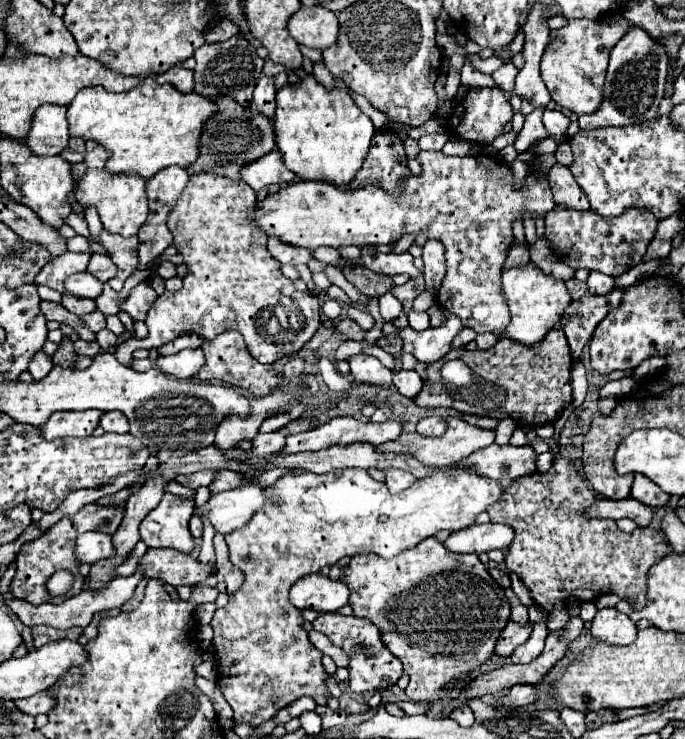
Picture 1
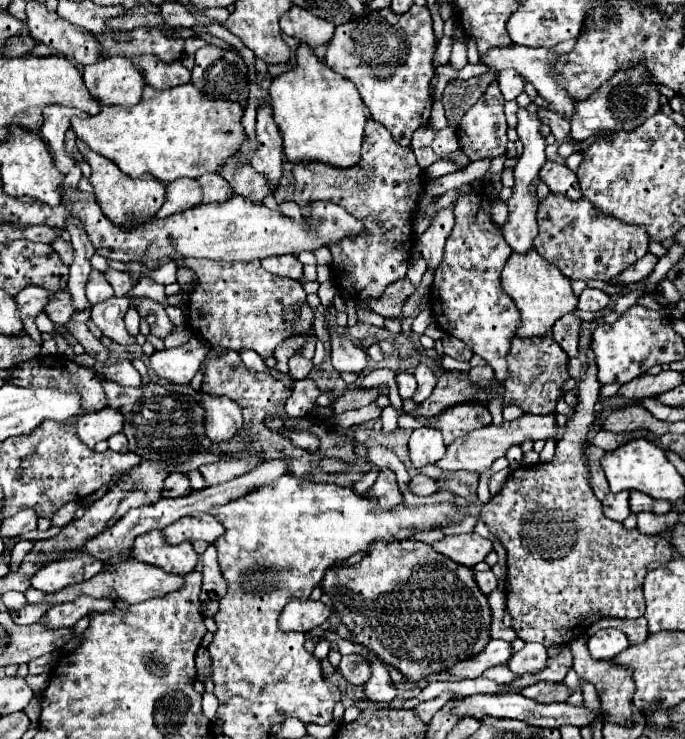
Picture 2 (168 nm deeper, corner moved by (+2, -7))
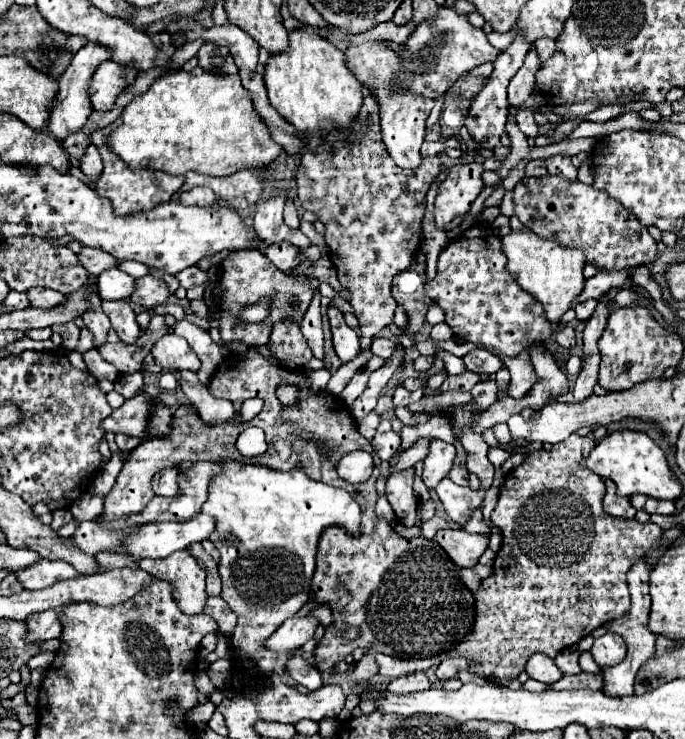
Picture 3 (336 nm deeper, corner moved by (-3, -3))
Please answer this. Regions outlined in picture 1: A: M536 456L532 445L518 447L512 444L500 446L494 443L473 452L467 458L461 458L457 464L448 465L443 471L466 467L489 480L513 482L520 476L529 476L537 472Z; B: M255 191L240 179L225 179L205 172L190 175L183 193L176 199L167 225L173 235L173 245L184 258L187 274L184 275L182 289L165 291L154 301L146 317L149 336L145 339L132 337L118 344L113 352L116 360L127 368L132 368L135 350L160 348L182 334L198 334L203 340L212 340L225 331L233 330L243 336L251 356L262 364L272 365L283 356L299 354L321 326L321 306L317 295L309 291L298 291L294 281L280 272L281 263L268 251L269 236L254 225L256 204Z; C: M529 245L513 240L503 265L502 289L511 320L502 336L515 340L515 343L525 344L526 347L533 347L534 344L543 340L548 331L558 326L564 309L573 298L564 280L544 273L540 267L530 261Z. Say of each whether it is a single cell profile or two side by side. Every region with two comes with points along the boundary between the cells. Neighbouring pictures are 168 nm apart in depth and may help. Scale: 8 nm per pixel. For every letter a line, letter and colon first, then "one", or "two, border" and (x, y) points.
A: one
B: one
C: two, border (529, 261), (520, 266), (503, 269)

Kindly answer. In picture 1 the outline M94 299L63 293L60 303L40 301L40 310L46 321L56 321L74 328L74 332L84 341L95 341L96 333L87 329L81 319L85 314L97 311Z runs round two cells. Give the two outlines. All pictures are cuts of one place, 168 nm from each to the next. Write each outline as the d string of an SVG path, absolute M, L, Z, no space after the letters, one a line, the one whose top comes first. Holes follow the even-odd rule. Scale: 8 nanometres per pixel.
M63 293L59 304L62 304L71 314L82 317L85 314L97 311L94 301L91 298L81 298L81 296Z
M40 301L40 310L42 315L46 317L46 321L56 321L59 324L66 324L70 328L74 328L74 332L79 338L84 341L95 341L96 333L87 329L86 324L83 324L81 317L71 314L57 302Z

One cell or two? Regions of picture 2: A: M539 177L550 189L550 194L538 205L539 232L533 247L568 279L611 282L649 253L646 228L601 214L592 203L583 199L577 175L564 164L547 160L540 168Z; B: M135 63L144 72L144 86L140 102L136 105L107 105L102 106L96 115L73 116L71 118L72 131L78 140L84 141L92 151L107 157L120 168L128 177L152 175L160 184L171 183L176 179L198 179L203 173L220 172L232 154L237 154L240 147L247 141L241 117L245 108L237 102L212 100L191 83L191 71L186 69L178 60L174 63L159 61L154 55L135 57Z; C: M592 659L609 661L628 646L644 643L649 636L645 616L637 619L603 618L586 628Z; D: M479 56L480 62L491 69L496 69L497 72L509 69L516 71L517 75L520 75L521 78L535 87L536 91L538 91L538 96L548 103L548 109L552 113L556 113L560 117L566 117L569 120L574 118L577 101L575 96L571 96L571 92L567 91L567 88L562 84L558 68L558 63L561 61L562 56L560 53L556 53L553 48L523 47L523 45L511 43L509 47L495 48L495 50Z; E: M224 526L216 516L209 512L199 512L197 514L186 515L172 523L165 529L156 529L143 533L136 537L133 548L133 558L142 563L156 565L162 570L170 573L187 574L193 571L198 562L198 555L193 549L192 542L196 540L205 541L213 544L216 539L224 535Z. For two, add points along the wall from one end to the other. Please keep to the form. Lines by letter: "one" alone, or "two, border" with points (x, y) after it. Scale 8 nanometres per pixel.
A: two, border (550, 192), (561, 194), (573, 201), (582, 198)
B: two, border (190, 82), (184, 82), (178, 86), (163, 89), (147, 85)
C: two, border (590, 635), (599, 628), (612, 626), (619, 629), (630, 644)
D: one
E: two, border (163, 529), (163, 534), (170, 543), (177, 543), (184, 539), (191, 542)

